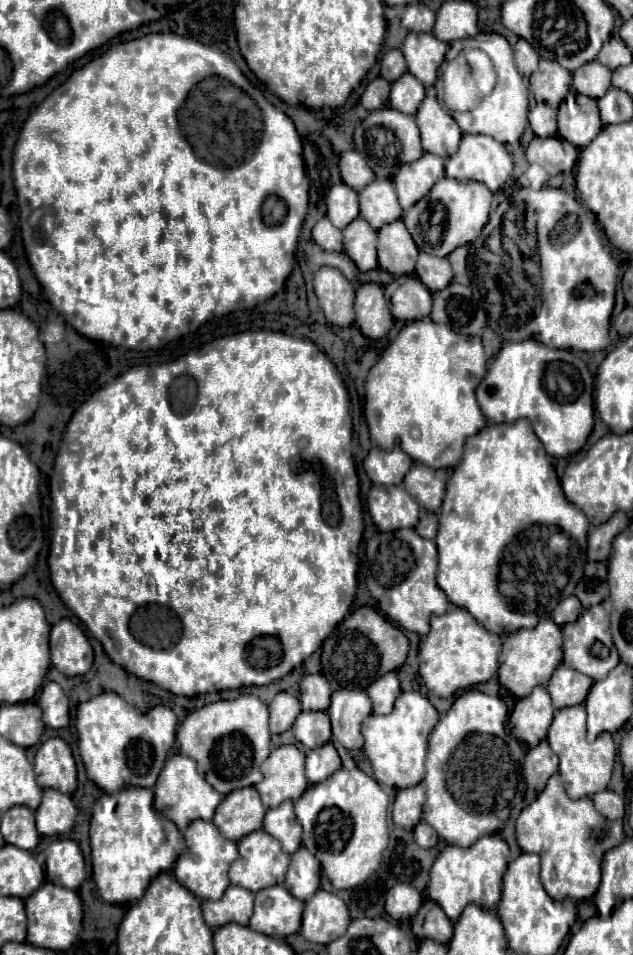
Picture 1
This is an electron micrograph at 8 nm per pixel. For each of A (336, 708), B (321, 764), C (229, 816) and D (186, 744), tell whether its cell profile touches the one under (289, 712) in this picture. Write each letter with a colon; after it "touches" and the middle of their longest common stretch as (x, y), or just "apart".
A: apart
B: apart
C: apart
D: touches (269, 720)

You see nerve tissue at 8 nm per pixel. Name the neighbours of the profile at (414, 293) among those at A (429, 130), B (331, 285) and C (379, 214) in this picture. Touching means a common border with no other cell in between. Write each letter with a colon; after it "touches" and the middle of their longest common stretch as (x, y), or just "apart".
A: apart
B: apart
C: apart

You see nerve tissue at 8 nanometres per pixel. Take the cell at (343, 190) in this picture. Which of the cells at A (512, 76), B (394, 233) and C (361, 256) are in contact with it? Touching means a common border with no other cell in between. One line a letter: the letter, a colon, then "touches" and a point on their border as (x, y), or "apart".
A: apart
B: apart
C: touches (350, 222)

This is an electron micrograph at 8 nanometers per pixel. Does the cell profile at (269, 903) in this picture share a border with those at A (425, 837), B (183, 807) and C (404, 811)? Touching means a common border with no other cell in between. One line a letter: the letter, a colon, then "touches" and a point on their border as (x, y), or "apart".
A: apart
B: apart
C: apart

